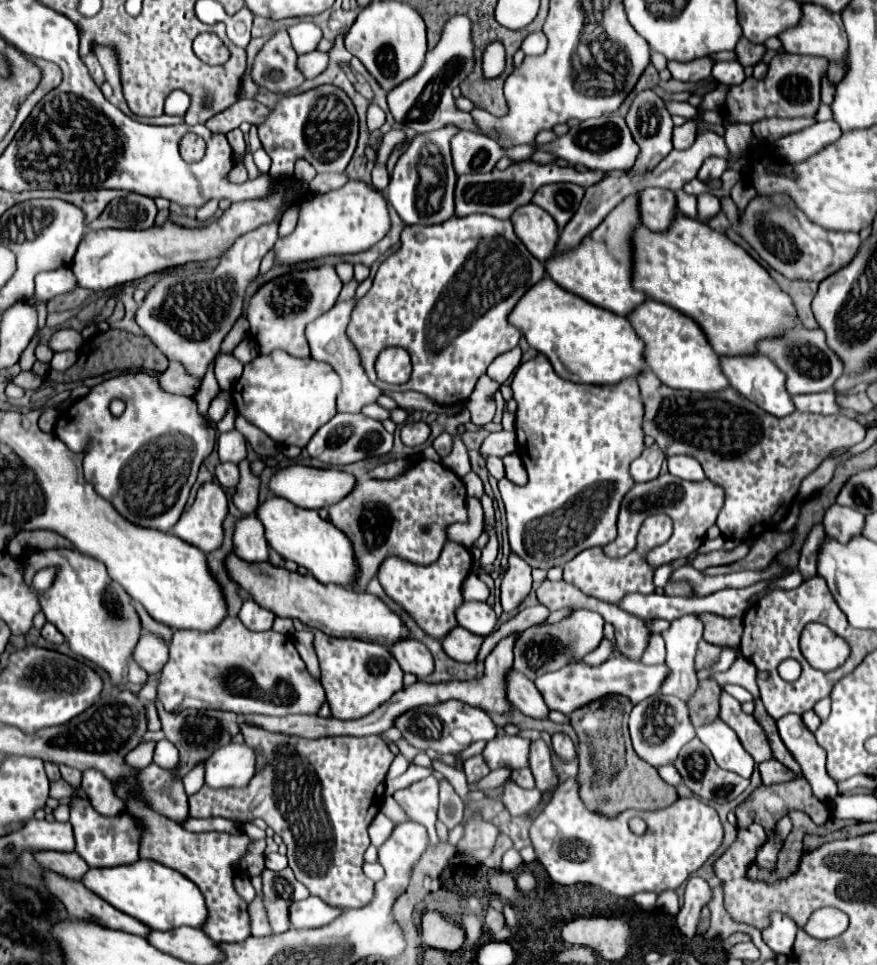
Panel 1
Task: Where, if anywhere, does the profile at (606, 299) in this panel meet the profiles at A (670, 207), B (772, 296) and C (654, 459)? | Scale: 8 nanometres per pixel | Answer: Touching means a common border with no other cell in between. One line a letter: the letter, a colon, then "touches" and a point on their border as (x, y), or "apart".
A: touches (639, 208)
B: touches (633, 266)
C: apart

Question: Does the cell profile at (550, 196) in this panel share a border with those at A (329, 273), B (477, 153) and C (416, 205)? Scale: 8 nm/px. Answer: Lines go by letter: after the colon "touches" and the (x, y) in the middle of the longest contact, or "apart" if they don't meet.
A: apart
B: apart
C: apart

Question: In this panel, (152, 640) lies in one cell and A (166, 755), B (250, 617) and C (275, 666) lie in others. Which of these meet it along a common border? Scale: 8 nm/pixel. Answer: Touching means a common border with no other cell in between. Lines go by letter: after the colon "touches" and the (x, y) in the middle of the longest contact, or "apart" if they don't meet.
A: apart
B: apart
C: touches (168, 659)

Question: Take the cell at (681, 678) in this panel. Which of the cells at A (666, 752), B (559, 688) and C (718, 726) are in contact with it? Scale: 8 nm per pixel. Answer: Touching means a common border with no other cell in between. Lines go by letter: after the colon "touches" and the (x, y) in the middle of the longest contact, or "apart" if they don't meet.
A: touches (672, 695)
B: touches (665, 677)
C: apart

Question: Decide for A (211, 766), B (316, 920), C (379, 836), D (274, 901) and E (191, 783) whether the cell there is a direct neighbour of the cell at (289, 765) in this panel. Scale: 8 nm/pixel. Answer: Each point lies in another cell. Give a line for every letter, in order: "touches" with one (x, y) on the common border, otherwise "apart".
A: touches (247, 781)
B: touches (326, 901)
C: touches (368, 827)
D: touches (298, 880)
E: touches (196, 792)

